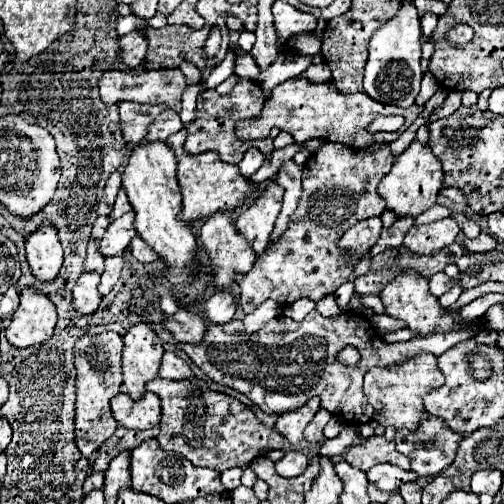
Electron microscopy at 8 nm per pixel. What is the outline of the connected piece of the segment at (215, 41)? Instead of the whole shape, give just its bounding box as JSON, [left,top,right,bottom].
[204,26,220,60]

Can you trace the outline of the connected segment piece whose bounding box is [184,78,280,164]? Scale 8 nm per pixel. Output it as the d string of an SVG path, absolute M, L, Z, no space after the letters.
M240 78L238 84L236 84L236 88L232 90L232 94L228 94L228 96L218 96L216 90L204 90L204 92L200 92L196 118L194 118L194 122L190 122L186 126L188 138L184 142L184 150L188 154L200 154L200 152L212 150L212 152L220 154L222 162L238 164L242 160L244 152L248 150L248 146L256 146L268 158L270 152L272 152L272 140L274 140L274 136L278 136L280 133L278 128L273 127L268 138L264 138L264 140L240 140L236 136L236 124L252 120L256 114L262 112L262 106L264 106L264 94L262 94L260 84L256 84L252 80L246 80L246 78Z

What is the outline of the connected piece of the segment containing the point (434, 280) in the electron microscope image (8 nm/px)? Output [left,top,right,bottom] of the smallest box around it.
[430,272,452,298]

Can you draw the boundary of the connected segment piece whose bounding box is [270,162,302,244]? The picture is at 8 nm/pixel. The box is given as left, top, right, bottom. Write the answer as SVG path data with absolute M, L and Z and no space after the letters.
M286 162L274 180L284 188L284 202L282 202L282 210L276 218L274 230L270 234L270 244L276 242L286 232L286 228L290 224L290 216L298 208L298 202L302 196L302 166L294 164L294 162Z

